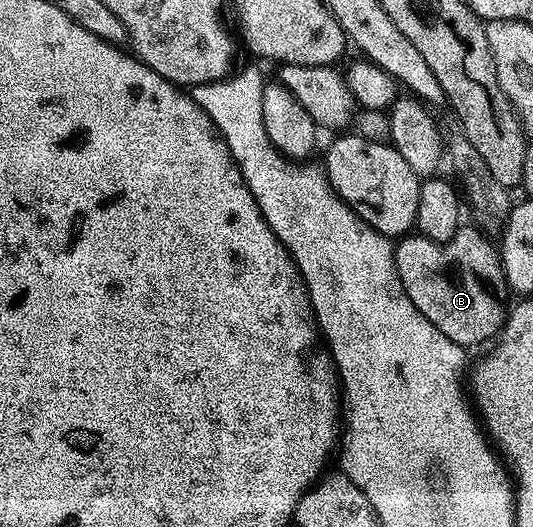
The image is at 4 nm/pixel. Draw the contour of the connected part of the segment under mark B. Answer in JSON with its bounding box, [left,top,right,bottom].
[395,225,510,349]

